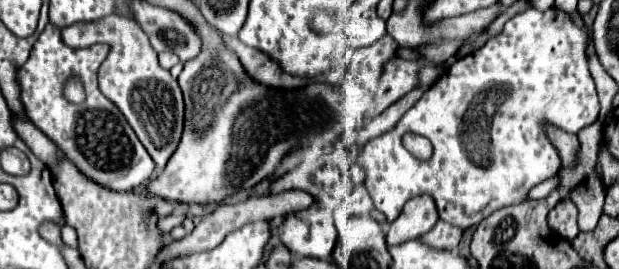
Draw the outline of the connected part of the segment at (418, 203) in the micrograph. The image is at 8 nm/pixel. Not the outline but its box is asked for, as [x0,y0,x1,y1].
[386,194,438,246]

